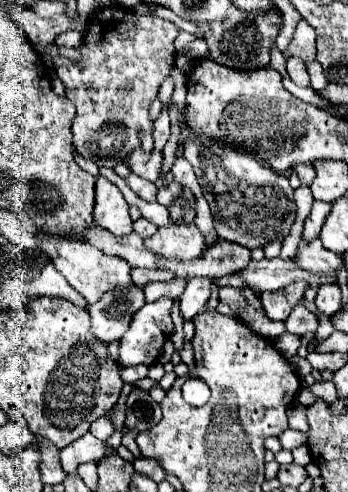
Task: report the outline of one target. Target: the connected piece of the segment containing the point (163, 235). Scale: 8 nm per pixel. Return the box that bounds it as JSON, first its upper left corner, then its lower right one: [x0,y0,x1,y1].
[145,223,219,261]

